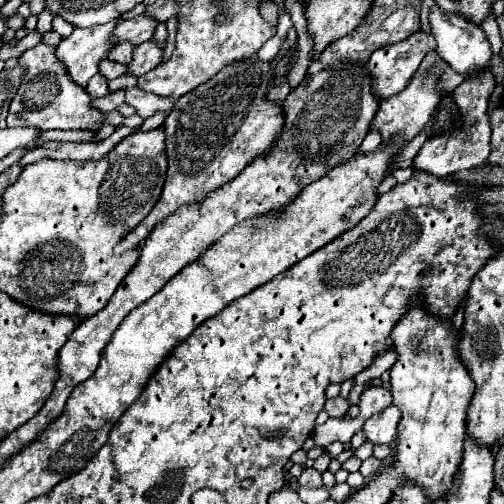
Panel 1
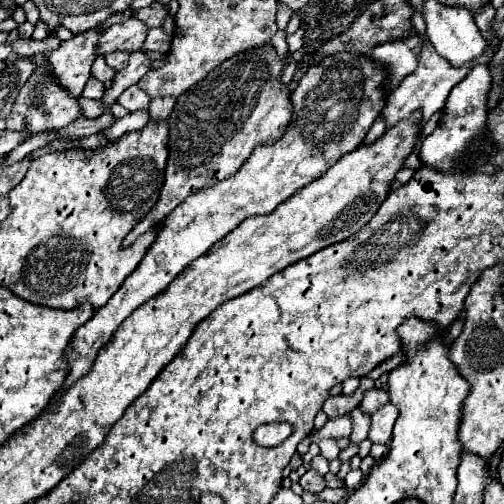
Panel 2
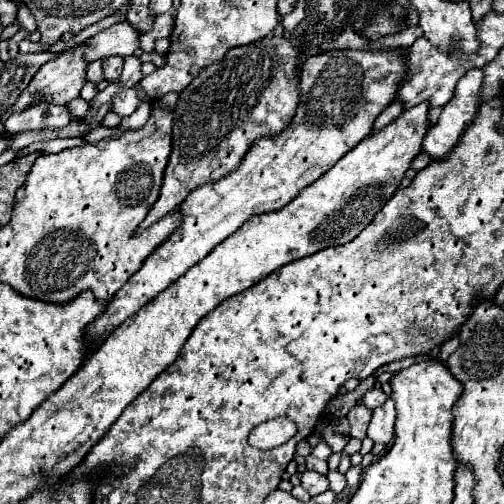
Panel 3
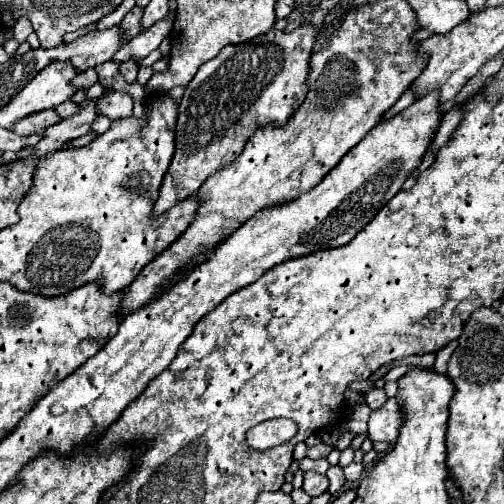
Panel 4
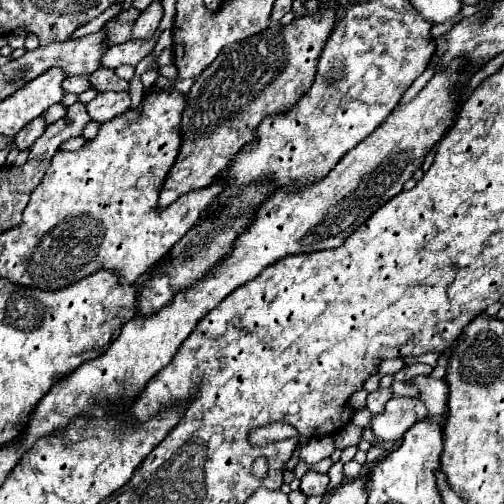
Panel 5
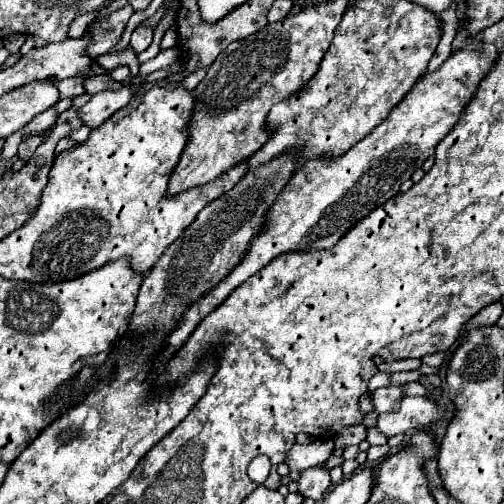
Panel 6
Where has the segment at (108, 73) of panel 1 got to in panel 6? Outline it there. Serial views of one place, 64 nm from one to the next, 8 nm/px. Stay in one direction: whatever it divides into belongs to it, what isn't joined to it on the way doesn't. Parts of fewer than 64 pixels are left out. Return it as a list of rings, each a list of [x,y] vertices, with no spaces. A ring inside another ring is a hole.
[[[74,76],[74,78],[66,78],[66,80],[58,80],[56,88],[60,92],[60,100],[62,98],[76,98],[76,96],[84,94],[84,78]]]

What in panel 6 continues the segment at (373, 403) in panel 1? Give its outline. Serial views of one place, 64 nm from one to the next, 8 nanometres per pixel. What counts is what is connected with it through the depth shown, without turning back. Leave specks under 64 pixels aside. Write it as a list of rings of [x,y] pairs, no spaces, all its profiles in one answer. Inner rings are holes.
[[[386,386],[386,388],[378,388],[376,392],[372,392],[374,410],[378,414],[398,410],[402,398],[404,398],[404,388],[402,386]]]

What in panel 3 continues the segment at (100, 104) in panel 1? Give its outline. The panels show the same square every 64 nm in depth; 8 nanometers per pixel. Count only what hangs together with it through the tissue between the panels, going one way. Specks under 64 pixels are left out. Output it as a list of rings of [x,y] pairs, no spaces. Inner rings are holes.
[[[76,98],[76,100],[68,102],[68,104],[66,104],[66,108],[68,108],[68,112],[70,112],[74,118],[84,118],[84,116],[88,114],[90,104],[88,104],[86,100],[82,100],[82,98]]]

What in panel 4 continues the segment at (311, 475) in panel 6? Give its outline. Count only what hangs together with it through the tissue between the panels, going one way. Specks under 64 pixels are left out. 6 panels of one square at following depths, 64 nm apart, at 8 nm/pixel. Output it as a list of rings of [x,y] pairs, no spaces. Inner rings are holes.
[[[306,472],[302,490],[310,496],[320,496],[328,490],[328,478],[322,476],[322,474],[316,474],[316,472]]]

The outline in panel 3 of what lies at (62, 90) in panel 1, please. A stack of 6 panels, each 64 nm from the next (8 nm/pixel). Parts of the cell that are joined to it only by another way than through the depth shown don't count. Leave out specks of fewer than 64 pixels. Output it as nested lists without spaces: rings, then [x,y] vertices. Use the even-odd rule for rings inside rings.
[[[38,104],[36,108],[28,108],[24,114],[14,114],[4,124],[8,132],[26,132],[26,130],[42,130],[42,128],[64,128],[72,120],[66,106],[56,104]]]

